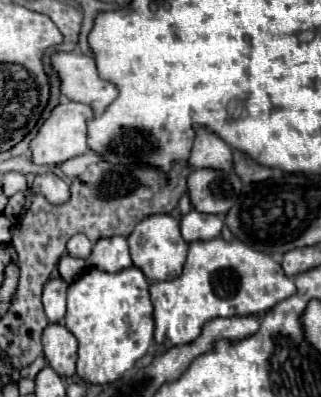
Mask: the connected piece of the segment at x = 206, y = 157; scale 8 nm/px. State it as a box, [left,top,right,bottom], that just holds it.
[188,128,232,170]

